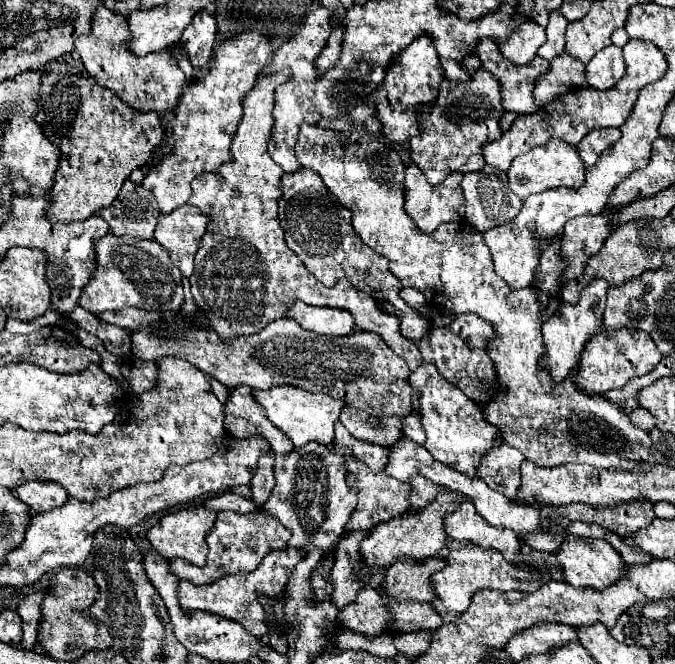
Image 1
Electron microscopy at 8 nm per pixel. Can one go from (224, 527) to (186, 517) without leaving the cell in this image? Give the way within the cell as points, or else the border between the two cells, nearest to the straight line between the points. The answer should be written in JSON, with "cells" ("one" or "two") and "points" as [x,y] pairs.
{"cells":"two","points":[[169,561],[173,558],[184,558],[188,563],[195,566],[204,566],[208,558],[208,546],[205,538],[214,526],[217,513]]}

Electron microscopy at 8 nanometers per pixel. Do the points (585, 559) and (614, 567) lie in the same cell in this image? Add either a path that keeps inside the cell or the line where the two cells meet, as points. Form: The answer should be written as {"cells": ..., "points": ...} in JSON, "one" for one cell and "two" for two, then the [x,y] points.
{"cells":"one","points":[[599,563]]}

